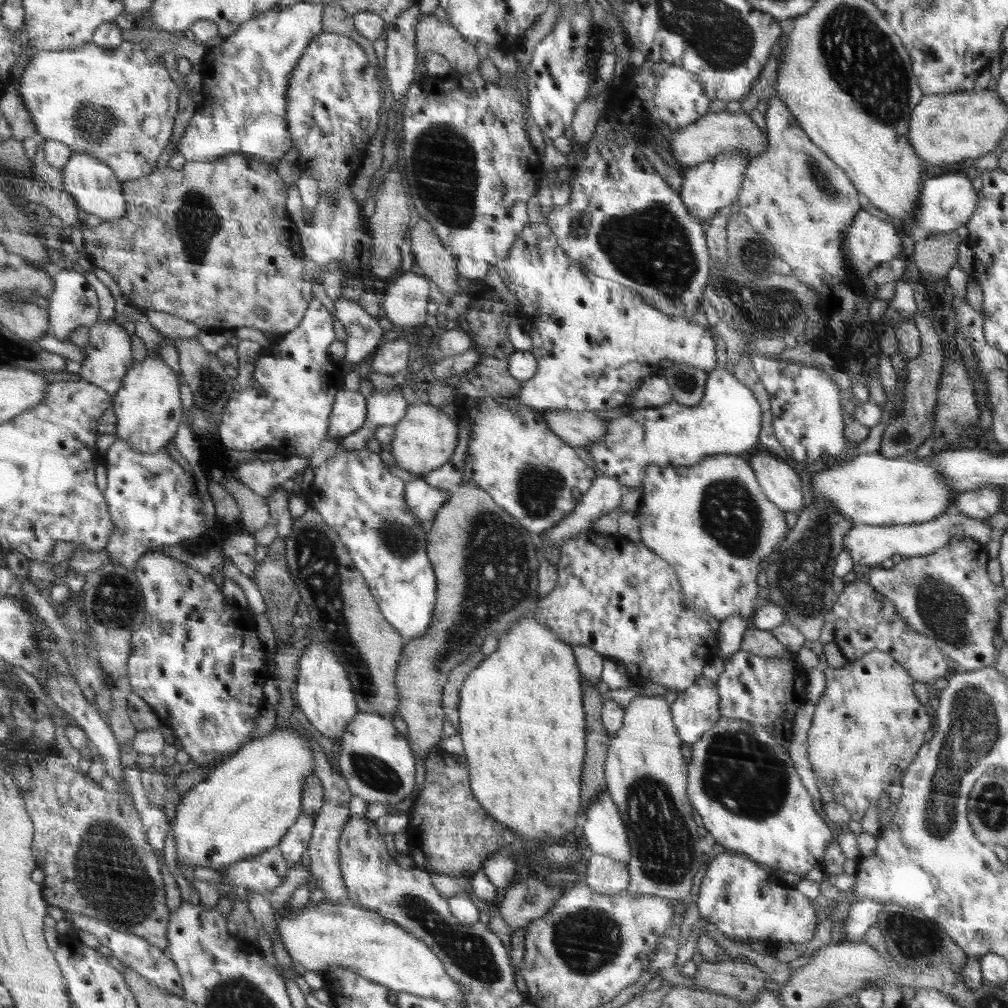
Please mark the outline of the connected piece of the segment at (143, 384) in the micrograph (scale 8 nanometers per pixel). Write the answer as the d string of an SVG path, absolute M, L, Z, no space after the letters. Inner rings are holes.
M148 357L142 361L134 360L122 387L112 395L117 438L129 442L130 446L140 451L158 452L165 448L174 438L182 418L178 388L180 384L176 374L162 360L150 360Z

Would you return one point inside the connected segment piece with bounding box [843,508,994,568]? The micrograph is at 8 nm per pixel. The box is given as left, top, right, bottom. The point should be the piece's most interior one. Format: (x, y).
(869, 545)

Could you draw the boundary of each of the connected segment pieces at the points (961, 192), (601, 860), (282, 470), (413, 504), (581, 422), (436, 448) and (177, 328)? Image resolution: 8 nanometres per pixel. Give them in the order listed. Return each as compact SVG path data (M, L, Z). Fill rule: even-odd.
M956 172L927 178L923 185L920 205L917 206L917 222L912 228L912 238L918 243L939 233L950 233L970 220L978 204L979 198L976 198L972 182L964 176L964 173Z
M593 854L588 860L585 882L595 893L618 895L625 892L629 880L628 867L616 859Z
M294 455L275 461L246 460L234 467L237 479L252 489L257 495L264 497L267 502L275 486L281 485L298 472L307 471L309 458Z
M423 478L410 481L406 488L408 507L421 522L434 520L436 514L443 508L452 490L443 490L438 486L430 486Z
M545 409L541 413L554 434L575 448L600 441L608 433L608 419L602 419L590 411Z
M423 397L413 398L405 417L392 427L395 435L390 442L391 454L400 468L412 474L424 475L440 469L451 460L457 448L457 442L460 440L458 426L438 408L432 408L432 404Z
M149 310L146 312L148 322L166 337L174 339L196 338L202 331L197 323L173 314Z

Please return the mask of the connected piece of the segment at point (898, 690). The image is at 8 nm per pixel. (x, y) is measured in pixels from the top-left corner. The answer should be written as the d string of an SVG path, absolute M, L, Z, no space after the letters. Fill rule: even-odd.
M874 651L866 654L865 657L862 657L860 660L848 660L842 668L828 667L824 671L824 674L826 680L825 690L818 704L815 705L811 726L807 732L808 758L815 778L820 778L820 780L832 790L834 802L846 808L852 821L860 821L864 814L866 814L866 810L878 802L880 796L882 796L882 792L884 792L894 780L899 780L900 783L901 778L905 776L905 770L909 768L909 764L912 764L912 761L916 758L919 752L918 746L922 746L924 740L926 740L926 738L924 738L924 732L930 728L930 718L928 718L928 714L926 714L928 708L924 708L924 706L918 702L918 698L914 696L914 690L912 690L912 684L914 684L914 680L912 680L913 675L911 675L909 671L904 670L901 663L898 663L892 655L888 655L888 653L884 651Z

